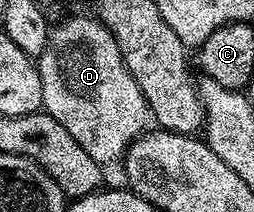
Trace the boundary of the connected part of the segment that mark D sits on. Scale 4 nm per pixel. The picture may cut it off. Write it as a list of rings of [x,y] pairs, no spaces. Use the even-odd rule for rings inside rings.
[[[97,16],[70,17],[67,21],[55,24],[50,30],[50,44],[37,58],[38,74],[42,84],[42,109],[52,114],[64,127],[68,127],[68,135],[92,155],[99,163],[125,158],[127,149],[136,138],[147,132],[146,121],[151,120],[150,109],[146,106],[144,95],[126,70],[120,47],[104,27]]]

